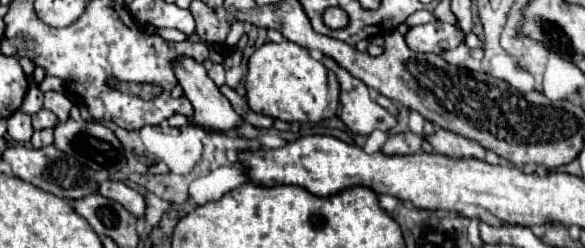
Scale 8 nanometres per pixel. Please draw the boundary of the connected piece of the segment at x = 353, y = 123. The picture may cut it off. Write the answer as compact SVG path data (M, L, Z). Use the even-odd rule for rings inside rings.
M323 58L321 62L337 74L341 84L341 120L351 132L369 136L373 130L389 132L397 126L397 118L371 98L369 88L361 80L353 78L347 70L341 70L333 58Z

